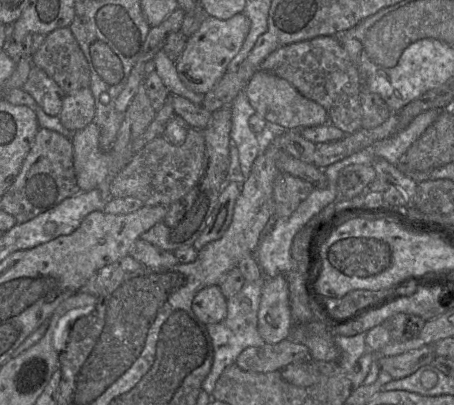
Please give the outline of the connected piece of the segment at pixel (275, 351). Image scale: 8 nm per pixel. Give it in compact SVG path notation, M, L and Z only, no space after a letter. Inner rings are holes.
M288 339L261 347L248 347L241 352L235 364L245 371L268 373L280 371L294 362L309 362L307 346Z

